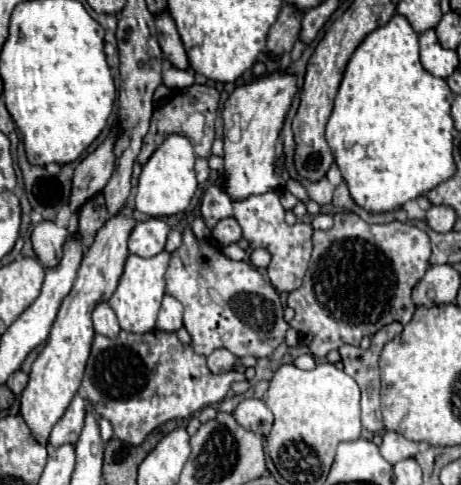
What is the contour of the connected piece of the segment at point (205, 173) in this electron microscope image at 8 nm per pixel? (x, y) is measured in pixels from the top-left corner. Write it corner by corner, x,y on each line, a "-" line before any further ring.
197,158
197,160
195,160
195,172
197,172
197,180
199,180
199,184
203,184
203,182
209,180
209,176
211,176
211,168
209,168
209,164
207,164
205,158

